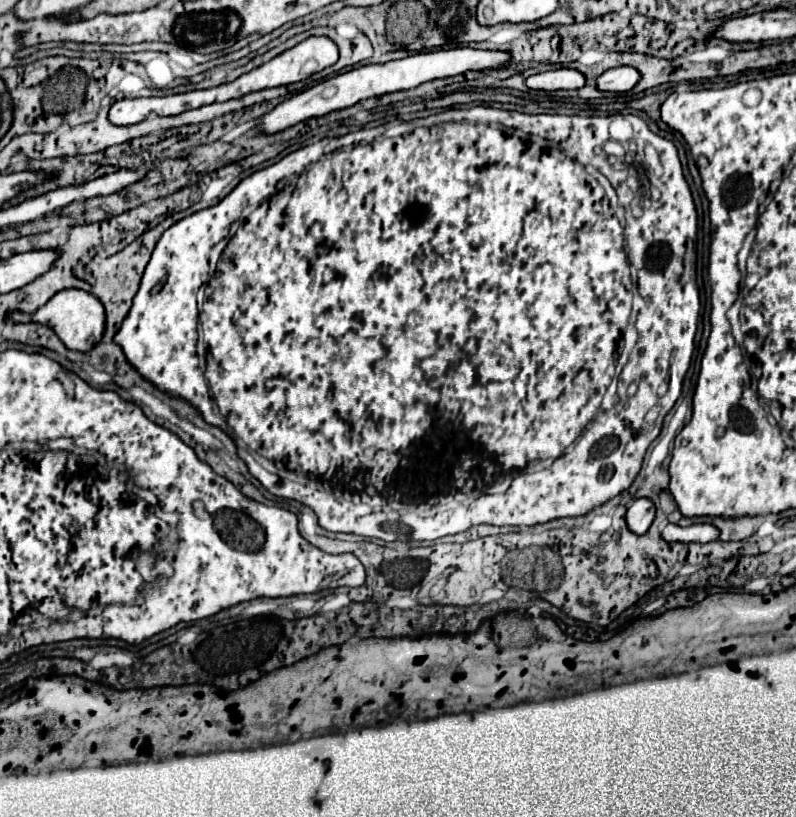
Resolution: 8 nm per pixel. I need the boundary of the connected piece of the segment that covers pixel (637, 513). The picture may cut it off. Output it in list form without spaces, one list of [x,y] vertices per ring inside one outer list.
[[[638,498],[632,502],[632,506],[626,512],[626,524],[630,528],[630,532],[634,534],[646,534],[646,530],[650,528],[652,520],[654,520],[654,504],[646,498]]]

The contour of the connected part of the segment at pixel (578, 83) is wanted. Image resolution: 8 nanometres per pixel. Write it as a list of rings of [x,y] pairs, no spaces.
[[[558,68],[558,70],[548,70],[534,74],[526,80],[528,88],[534,90],[570,90],[570,88],[582,88],[586,86],[586,78],[582,72],[572,70],[572,68]]]

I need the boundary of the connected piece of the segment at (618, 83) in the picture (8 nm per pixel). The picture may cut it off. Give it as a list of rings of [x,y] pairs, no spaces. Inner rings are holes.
[[[618,66],[618,68],[612,68],[612,70],[604,72],[598,78],[596,84],[598,84],[600,90],[628,92],[640,82],[640,78],[642,78],[642,74],[636,68],[632,68],[632,66]]]

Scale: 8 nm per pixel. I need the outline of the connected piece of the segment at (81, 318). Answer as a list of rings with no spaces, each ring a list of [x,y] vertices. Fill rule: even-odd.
[[[62,290],[58,294],[54,294],[42,308],[38,308],[32,314],[26,312],[8,312],[6,316],[10,322],[40,322],[50,326],[58,338],[70,348],[70,350],[78,350],[78,352],[90,352],[90,348],[94,348],[94,344],[98,344],[98,340],[102,340],[104,330],[106,330],[106,310],[102,306],[102,302],[98,298],[94,298],[92,294],[84,292],[84,290]]]

